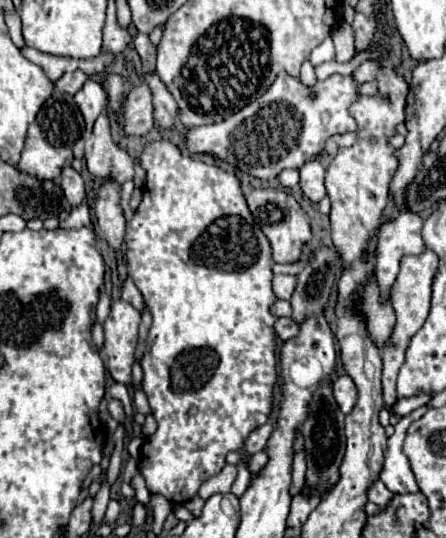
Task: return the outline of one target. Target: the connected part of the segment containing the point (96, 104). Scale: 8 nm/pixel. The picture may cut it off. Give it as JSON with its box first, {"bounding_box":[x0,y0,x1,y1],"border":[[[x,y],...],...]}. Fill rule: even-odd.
{"bounding_box":[75,79,105,135],"border":[[[89,79],[77,93],[75,93],[75,101],[85,117],[84,135],[90,134],[93,129],[95,119],[105,111],[105,89],[101,89],[101,83]]]}

